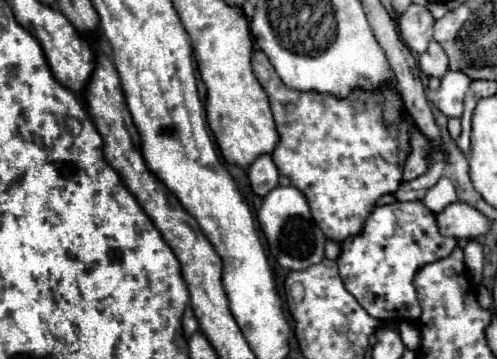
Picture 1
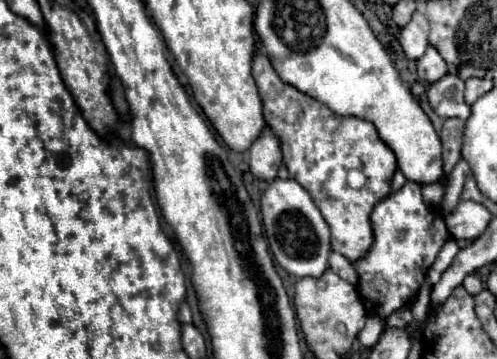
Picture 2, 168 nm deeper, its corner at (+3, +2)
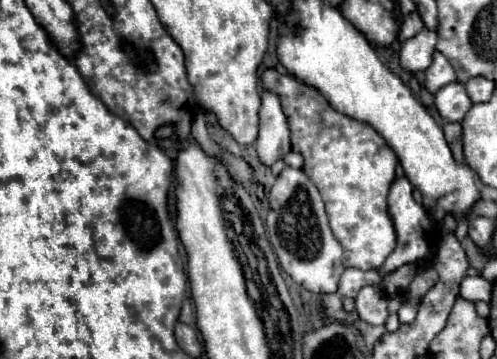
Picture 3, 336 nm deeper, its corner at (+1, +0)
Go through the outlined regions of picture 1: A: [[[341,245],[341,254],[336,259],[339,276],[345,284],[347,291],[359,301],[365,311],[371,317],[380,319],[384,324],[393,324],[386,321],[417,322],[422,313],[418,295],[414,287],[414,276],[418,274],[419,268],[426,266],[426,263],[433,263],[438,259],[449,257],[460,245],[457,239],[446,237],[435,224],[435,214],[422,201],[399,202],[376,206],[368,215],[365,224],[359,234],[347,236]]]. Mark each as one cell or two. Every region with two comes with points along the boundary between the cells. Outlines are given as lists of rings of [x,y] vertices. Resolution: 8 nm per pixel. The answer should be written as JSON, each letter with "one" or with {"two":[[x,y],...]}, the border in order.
{"A":"one"}

